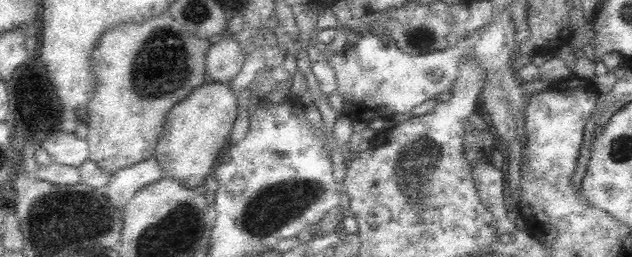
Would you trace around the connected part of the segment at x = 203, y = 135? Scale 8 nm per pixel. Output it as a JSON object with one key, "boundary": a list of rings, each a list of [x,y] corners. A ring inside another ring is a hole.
{"boundary":[[[203,84],[181,100],[167,116],[161,138],[157,142],[155,160],[165,178],[173,178],[185,188],[205,186],[205,180],[215,174],[219,160],[231,144],[231,130],[239,116],[239,96],[227,84]]]}

